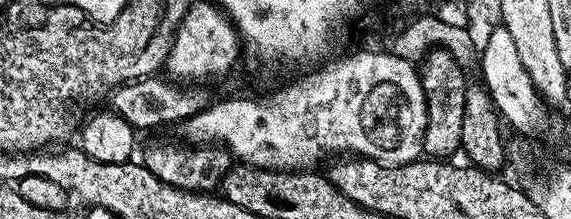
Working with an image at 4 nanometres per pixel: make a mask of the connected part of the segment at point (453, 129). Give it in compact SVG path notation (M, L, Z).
M433 48L426 53L423 68L418 69L419 81L427 103L427 125L423 135L423 152L431 158L451 158L460 151L461 126L465 118L465 90L469 83L468 73L443 48Z

